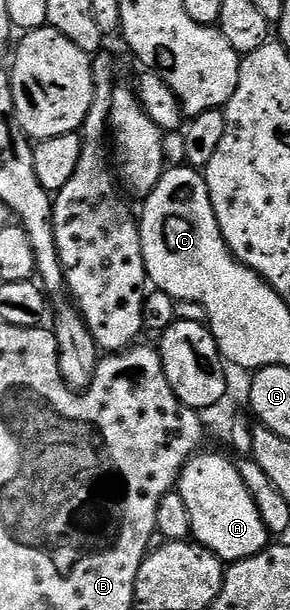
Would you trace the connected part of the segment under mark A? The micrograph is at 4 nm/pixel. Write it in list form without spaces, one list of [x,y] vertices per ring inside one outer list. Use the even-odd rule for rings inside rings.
[[[200,453],[195,455],[183,466],[179,475],[177,490],[181,501],[185,501],[189,509],[189,525],[191,526],[191,539],[200,547],[209,549],[224,564],[239,563],[243,559],[253,557],[261,553],[269,545],[269,532],[267,526],[261,521],[261,513],[241,477],[238,466],[230,463],[223,455],[206,455]]]

